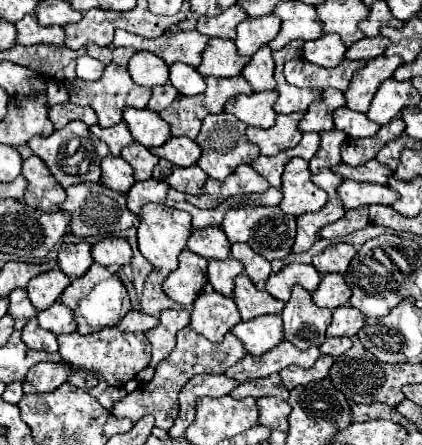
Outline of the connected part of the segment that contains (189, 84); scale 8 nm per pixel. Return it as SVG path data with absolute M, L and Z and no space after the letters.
M176 63L170 67L170 83L178 89L180 95L200 95L206 89L200 73L184 63Z

